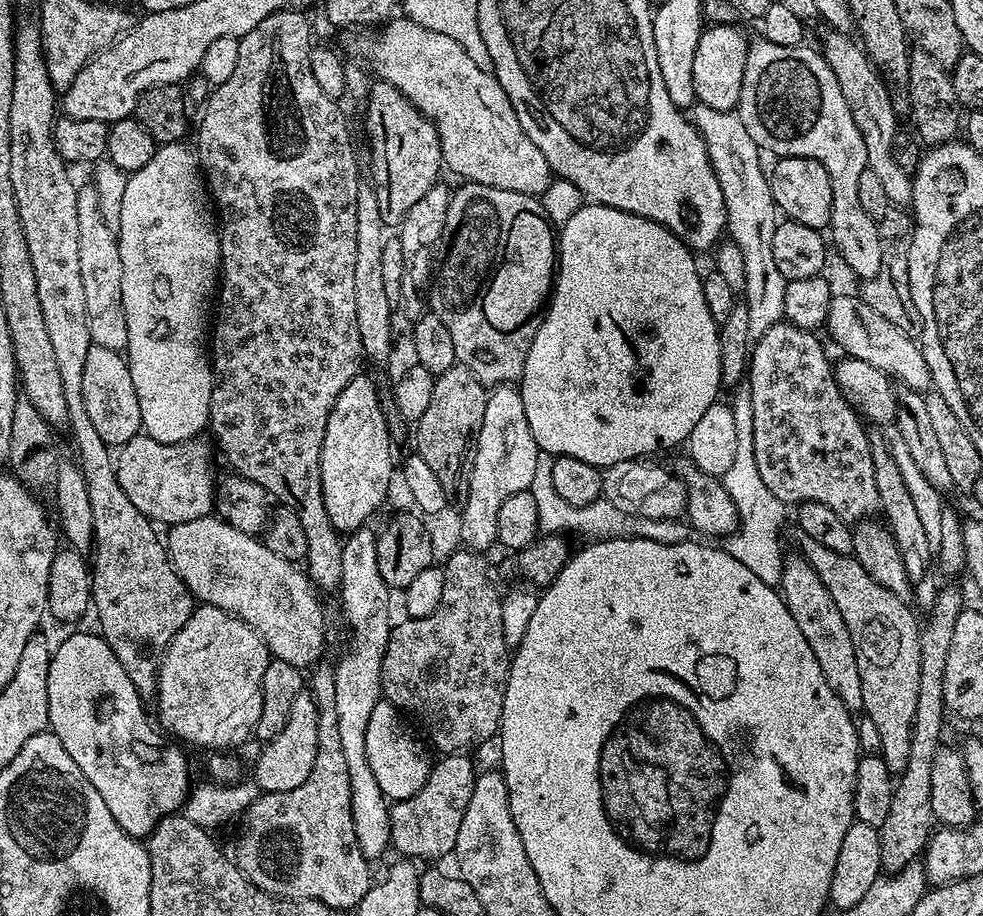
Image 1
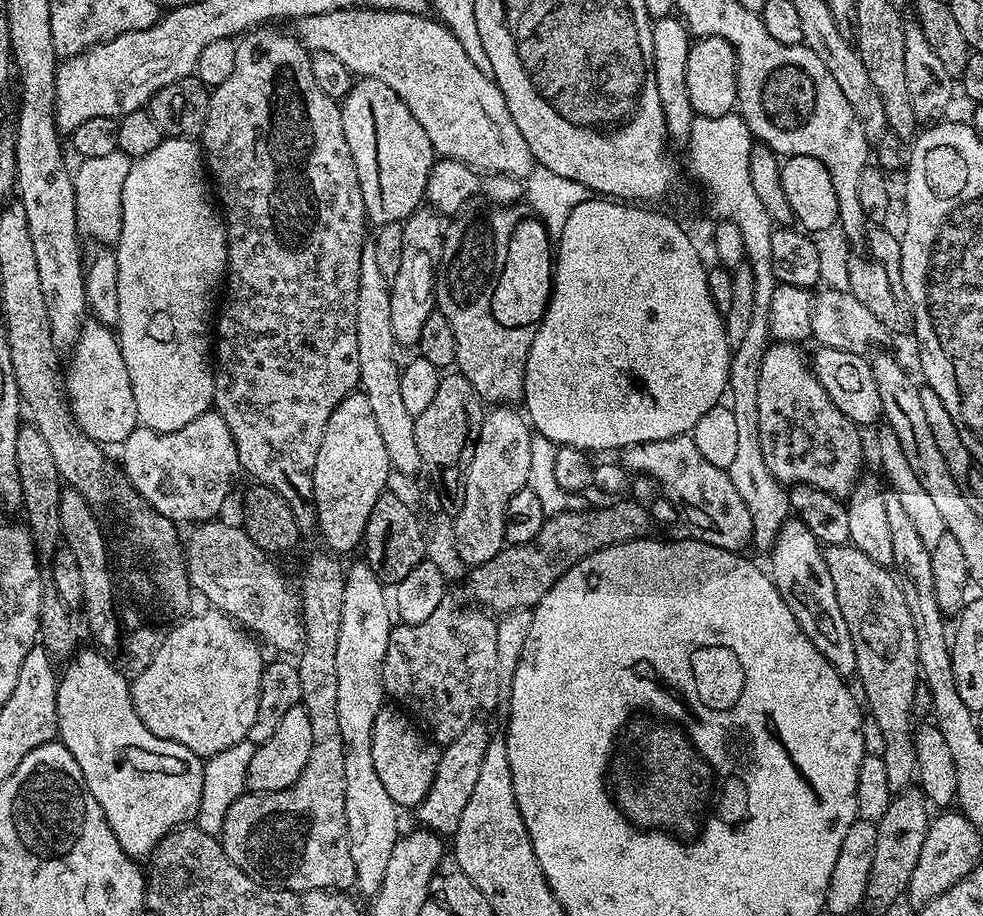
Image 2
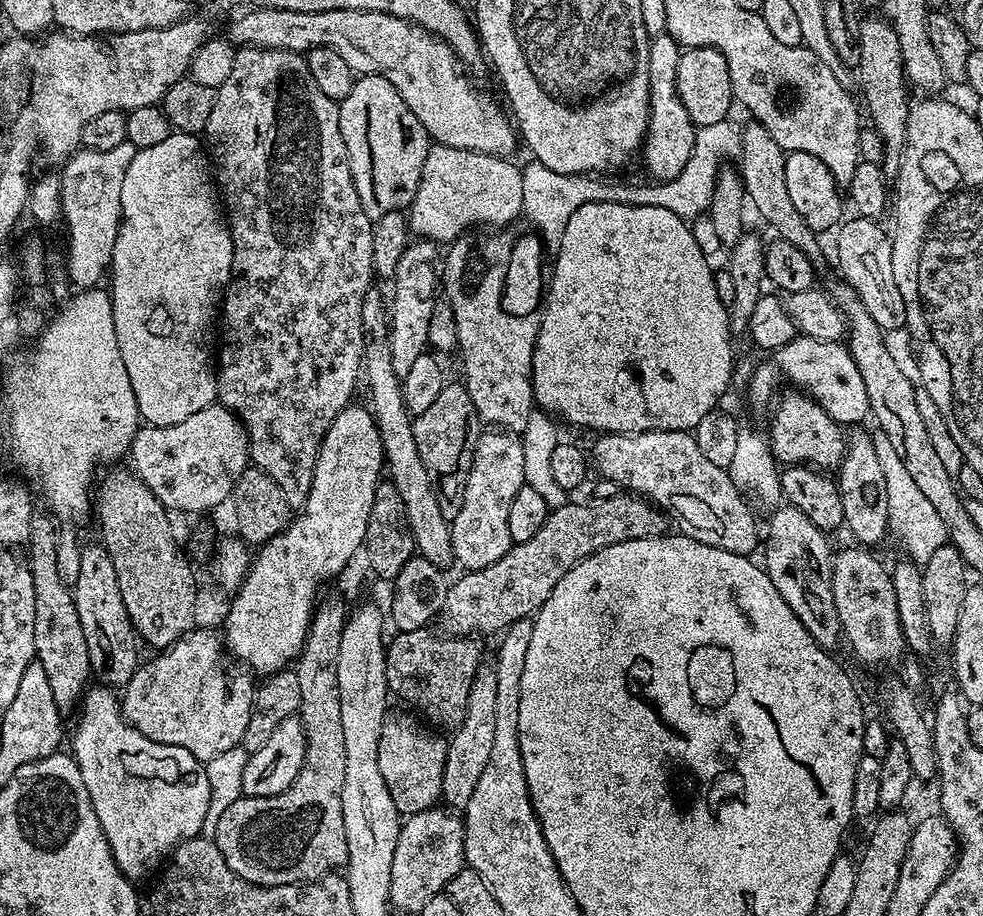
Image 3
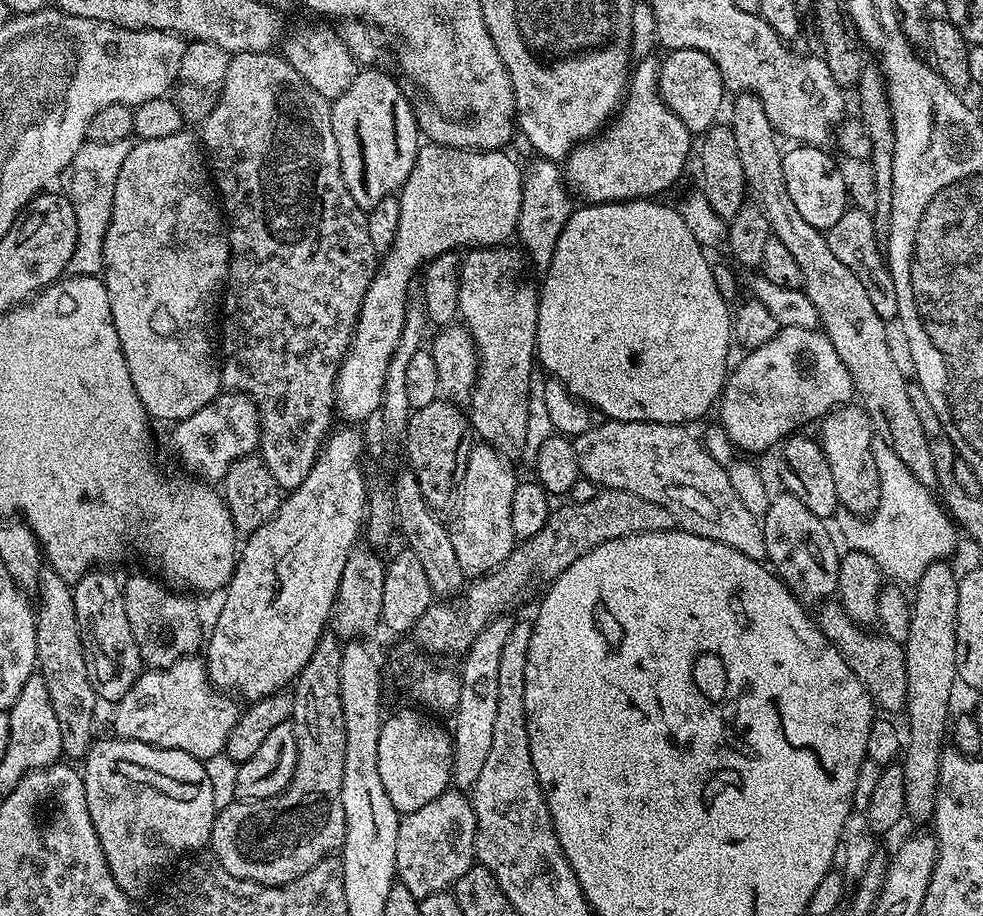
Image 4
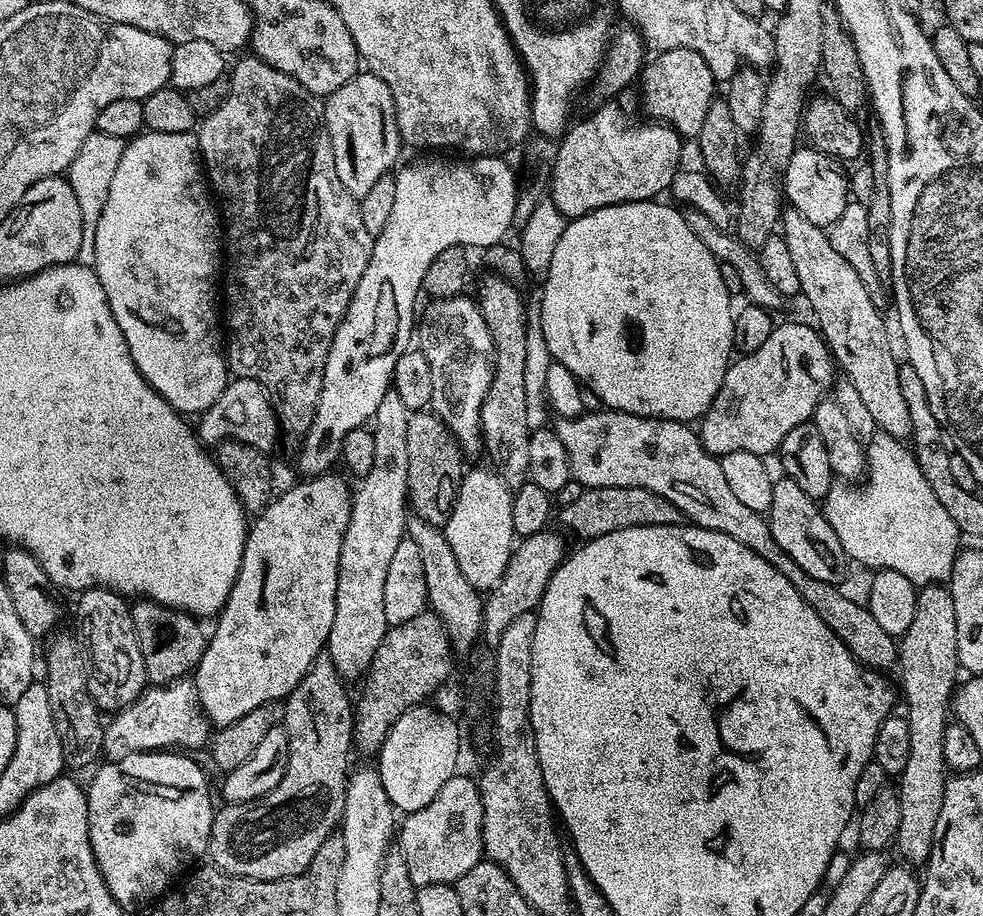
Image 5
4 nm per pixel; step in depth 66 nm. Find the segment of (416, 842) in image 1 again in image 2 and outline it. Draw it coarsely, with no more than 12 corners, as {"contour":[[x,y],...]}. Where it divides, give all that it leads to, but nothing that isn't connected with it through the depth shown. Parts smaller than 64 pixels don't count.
{"contour":[[483,722],[443,745],[432,788],[414,815],[455,833],[478,783],[489,739]]}

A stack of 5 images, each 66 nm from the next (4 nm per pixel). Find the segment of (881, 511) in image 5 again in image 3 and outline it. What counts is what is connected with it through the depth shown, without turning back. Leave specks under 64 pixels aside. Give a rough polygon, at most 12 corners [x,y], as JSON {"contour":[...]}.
{"contour":[[871,433],[886,478],[888,531],[923,565],[949,543],[890,438]]}

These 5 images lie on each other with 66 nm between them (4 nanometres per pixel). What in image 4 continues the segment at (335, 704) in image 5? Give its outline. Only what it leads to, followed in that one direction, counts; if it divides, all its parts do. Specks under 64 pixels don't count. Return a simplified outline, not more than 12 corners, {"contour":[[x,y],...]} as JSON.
{"contour":[[344,649],[294,681],[298,762],[216,813],[210,852],[278,888],[344,847]]}

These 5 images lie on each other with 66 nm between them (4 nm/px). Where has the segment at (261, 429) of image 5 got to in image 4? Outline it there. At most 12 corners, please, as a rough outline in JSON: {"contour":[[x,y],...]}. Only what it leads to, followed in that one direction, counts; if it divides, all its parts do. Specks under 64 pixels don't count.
{"contour":[[221,391],[177,423],[172,448],[206,482],[260,443],[256,403]]}

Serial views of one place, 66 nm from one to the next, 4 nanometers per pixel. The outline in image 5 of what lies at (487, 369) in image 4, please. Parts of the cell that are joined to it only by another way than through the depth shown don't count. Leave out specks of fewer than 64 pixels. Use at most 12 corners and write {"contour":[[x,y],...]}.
{"contour":[[488,274],[479,308],[493,339],[480,436],[513,490],[529,483],[526,300]]}

